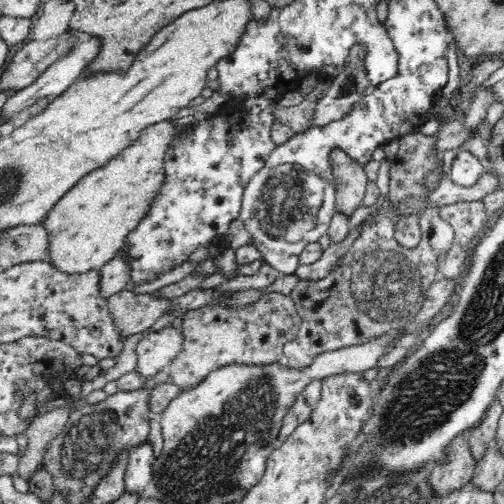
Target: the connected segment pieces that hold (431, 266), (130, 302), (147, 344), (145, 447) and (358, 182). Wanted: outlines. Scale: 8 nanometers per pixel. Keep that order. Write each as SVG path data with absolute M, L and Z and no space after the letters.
M432 205L432 208L426 208L422 214L417 214L417 221L419 222L419 227L421 228L421 239L419 243L414 248L406 248L398 241L396 241L396 237L394 237L394 224L400 220L401 214L393 214L391 212L391 208L382 208L380 212L378 212L378 218L373 219L366 217L365 221L363 221L363 225L361 226L361 233L358 238L351 244L351 249L344 255L342 260L342 265L340 266L340 271L338 272L330 272L326 278L318 279L318 280L299 280L299 283L296 285L296 288L292 290L289 294L296 305L296 310L300 315L300 328L298 334L292 339L292 342L287 342L283 346L283 355L288 358L288 366L292 368L305 369L307 366L310 366L314 360L323 353L330 352L333 350L338 350L339 348L346 348L349 346L364 344L368 342L371 338L377 337L378 335L388 333L388 332L396 332L400 330L401 326L407 324L408 321L414 319L414 316L417 314L419 309L421 308L424 298L425 292L430 288L431 284L441 278L440 274L438 274L438 258L443 256L453 247L452 242L454 242L454 229L450 226L450 223L446 222L444 219L440 217L438 205Z
M125 289L107 299L110 315L114 317L114 325L122 340L130 334L146 332L172 304L172 300L154 297L152 293L136 294Z
M168 325L154 332L146 332L136 346L138 364L134 371L144 375L146 380L168 368L178 356L184 339L180 328Z
M146 440L130 451L128 468L124 474L124 485L128 493L140 495L143 488L152 480L154 450L150 440Z
M340 149L331 153L330 166L335 185L335 211L350 217L363 205L368 177L363 167L352 161Z

